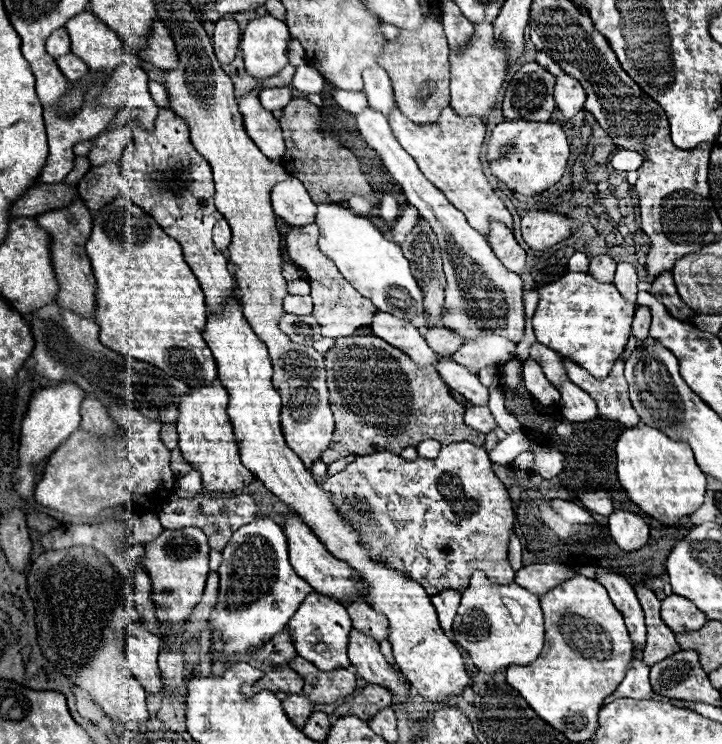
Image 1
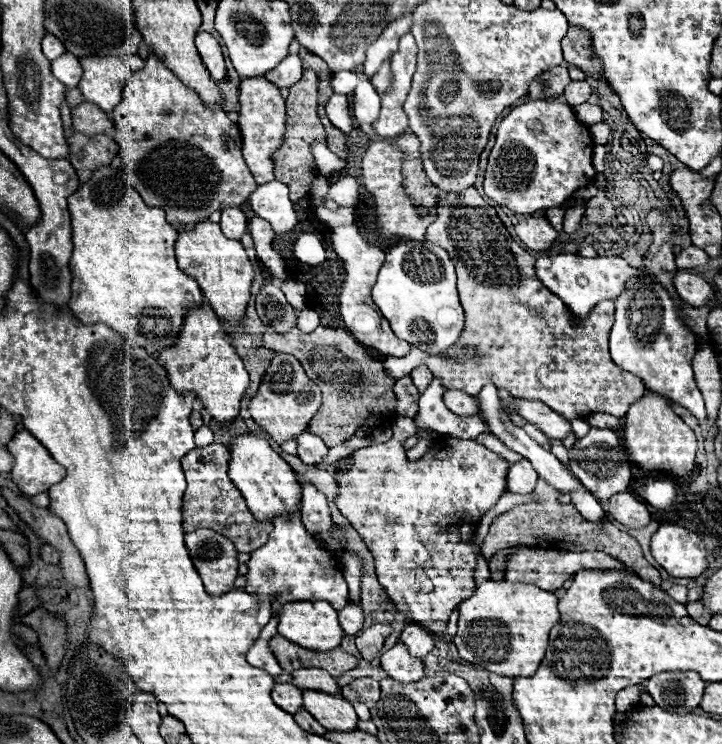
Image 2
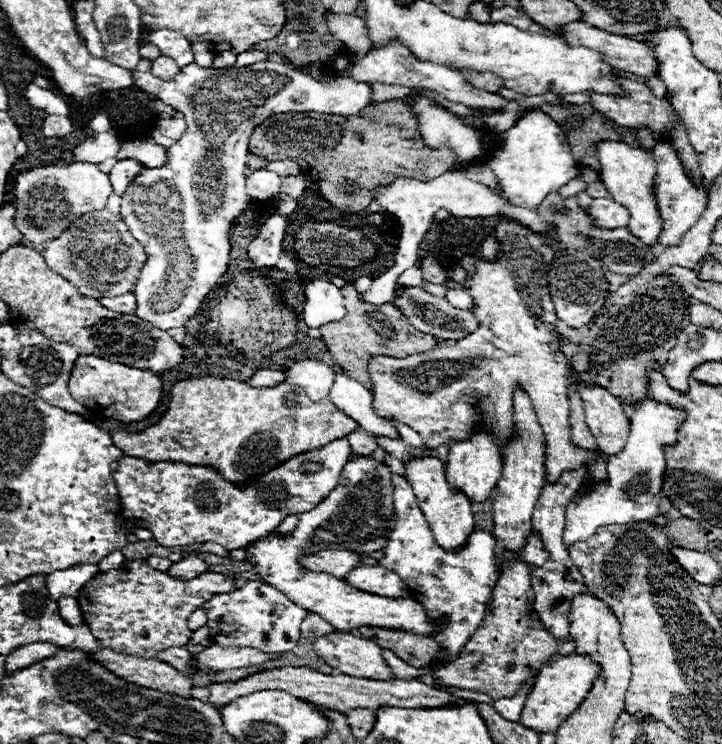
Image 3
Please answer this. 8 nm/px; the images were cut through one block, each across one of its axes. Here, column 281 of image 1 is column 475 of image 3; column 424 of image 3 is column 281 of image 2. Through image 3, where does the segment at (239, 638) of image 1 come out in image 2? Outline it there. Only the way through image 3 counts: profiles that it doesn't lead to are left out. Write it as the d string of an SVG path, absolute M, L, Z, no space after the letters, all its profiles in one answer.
M298 512L292 516L292 522L288 522L284 518L276 518L274 530L268 536L268 542L264 546L260 546L258 550L250 552L244 590L254 596L268 598L272 604L272 618L264 626L260 640L256 640L256 644L250 648L250 652L246 656L246 660L252 666L266 670L270 676L280 676L284 672L268 646L268 642L278 634L278 630L276 630L278 628L278 612L282 610L284 604L296 602L296 600L310 600L310 602L326 600L336 610L342 610L348 604L348 584L340 572L338 558L332 552L324 550L320 544L316 544L316 540L302 526Z

